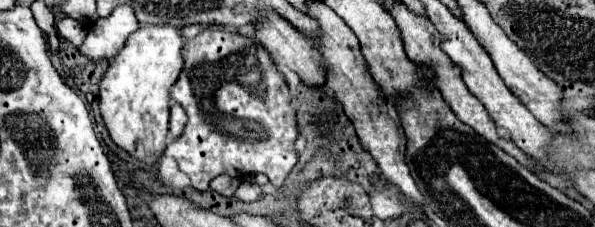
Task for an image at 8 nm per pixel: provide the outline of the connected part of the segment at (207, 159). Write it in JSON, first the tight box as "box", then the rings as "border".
{"box":[164,28,298,192],"border":[[[204,28],[198,36],[194,36],[194,40],[186,40],[184,68],[170,94],[178,104],[184,106],[188,114],[188,124],[184,134],[170,142],[164,154],[172,156],[178,162],[178,168],[188,174],[192,188],[206,192],[208,182],[220,174],[240,178],[258,172],[266,174],[276,188],[284,184],[286,176],[298,162],[298,154],[294,148],[294,142],[298,138],[298,122],[290,104],[286,78],[282,72],[278,72],[270,54],[258,40],[242,36],[238,32],[230,32],[226,28]]]}

